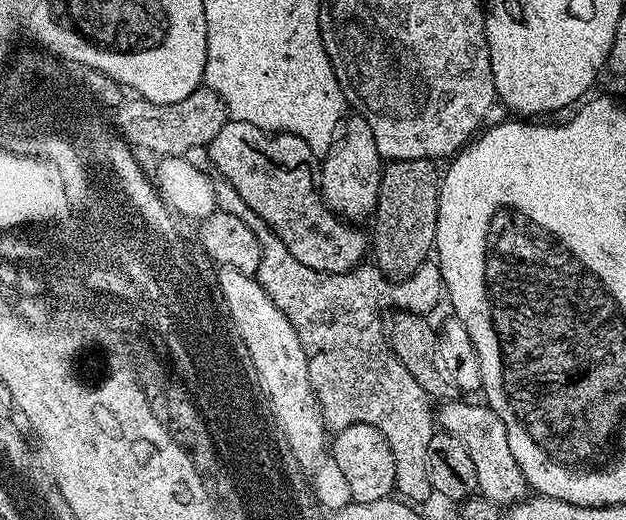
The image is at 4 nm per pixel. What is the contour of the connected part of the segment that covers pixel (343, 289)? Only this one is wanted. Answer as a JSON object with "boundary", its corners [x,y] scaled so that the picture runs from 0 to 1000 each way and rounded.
{"boundary":[[[351,344],[343,350],[345,360],[345,394],[350,402],[350,408],[355,410],[366,410],[367,413],[375,413],[379,421],[387,421],[387,429],[393,429],[393,437],[399,437],[399,444],[406,444],[406,452],[412,452],[412,467],[415,469],[415,481],[419,483],[419,498],[412,506],[412,521],[406,527],[406,533],[409,538],[414,540],[415,548],[420,552],[420,556],[425,560],[425,567],[431,567],[431,575],[446,590],[446,594],[450,598],[450,606],[457,606],[457,613],[463,617],[466,627],[470,629],[470,637],[476,644],[476,652],[479,654],[479,660],[482,667],[486,669],[489,685],[492,685],[492,729],[495,737],[498,738],[498,750],[505,754],[505,777],[511,781],[511,798],[518,804],[518,815],[522,819],[526,827],[530,829],[542,829],[545,825],[551,825],[553,821],[559,821],[561,817],[589,817],[591,821],[597,821],[604,829],[610,829],[610,837],[617,844],[617,852],[623,852],[623,867],[629,867],[629,898],[633,900],[633,938],[631,946],[637,950],[641,958],[647,965],[652,967],[665,967],[665,962],[669,960],[669,956],[685,956],[688,958],[692,954],[690,944],[690,931],[687,929],[687,913],[684,912],[684,898],[687,892],[687,844],[693,838],[693,783],[690,787],[687,773],[687,765],[682,756],[679,756],[677,748],[674,744],[668,744],[668,729],[661,729],[661,721],[655,721],[655,713],[649,713],[649,706],[642,706],[642,698],[636,690],[636,683],[631,675],[626,673],[626,660],[621,648],[621,642],[617,638],[617,625],[613,619],[613,625],[610,619],[607,619],[607,600],[612,598],[612,594],[620,594],[625,590],[625,587],[634,587],[631,592],[634,596],[644,598],[647,602],[669,602],[673,606],[684,606],[688,604],[688,594],[695,590],[696,585],[701,583],[703,571],[706,579],[706,565],[711,562],[709,554],[709,531],[703,527],[703,512],[698,508],[695,500],[685,498],[682,502],[676,502],[674,508],[668,513],[668,521],[661,521],[661,529],[655,529],[652,533],[650,540],[642,542],[631,542],[618,533],[613,531],[612,525],[602,521],[599,515],[589,513],[588,519],[583,521],[583,525],[575,523],[559,523],[559,525],[508,525],[502,523],[495,513],[482,513],[482,506],[476,506],[476,498],[470,498],[470,490],[463,490],[463,483],[457,483],[457,467],[450,467],[450,460],[444,460],[444,452],[439,448],[438,442],[435,442],[428,431],[422,427],[419,421],[419,413],[412,413],[406,406],[399,406],[399,398],[393,398],[393,390],[387,390],[383,387],[383,381],[377,377],[377,369],[374,367],[374,360],[367,360],[367,352],[361,346]]]}

